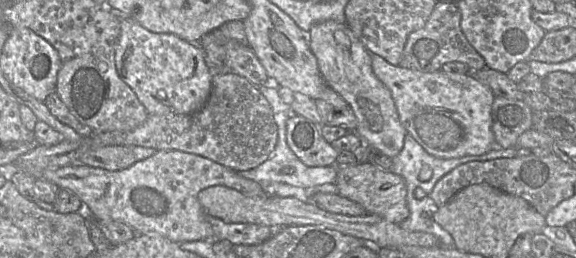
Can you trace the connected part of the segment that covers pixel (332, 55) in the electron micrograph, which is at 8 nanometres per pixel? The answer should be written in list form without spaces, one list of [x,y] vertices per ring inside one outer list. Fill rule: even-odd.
[[[333,20],[319,22],[307,34],[310,49],[326,85],[350,105],[357,119],[354,132],[376,152],[394,158],[402,150],[407,132],[400,123],[390,90],[373,73],[372,54],[346,23]]]

